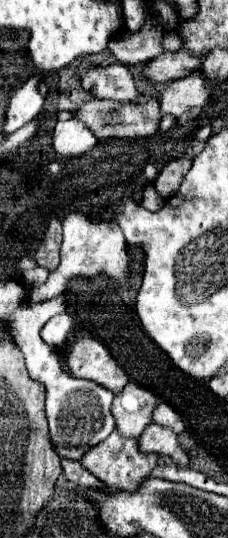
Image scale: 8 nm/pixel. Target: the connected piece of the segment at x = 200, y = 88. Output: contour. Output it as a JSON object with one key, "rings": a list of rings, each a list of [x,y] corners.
{"rings":[[[194,72],[188,78],[180,78],[170,82],[162,92],[160,92],[160,116],[174,116],[176,120],[180,118],[182,112],[186,112],[192,106],[206,106],[210,100],[208,84],[204,82],[202,72]]]}

